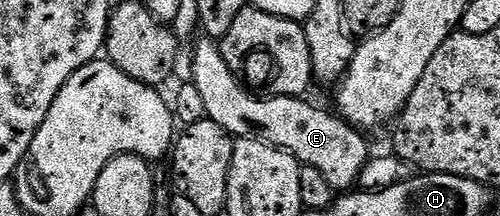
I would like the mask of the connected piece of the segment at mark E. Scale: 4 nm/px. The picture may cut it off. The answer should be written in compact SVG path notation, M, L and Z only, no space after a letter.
M204 36L192 50L193 74L191 82L198 88L206 104L208 118L231 134L233 139L253 138L292 154L301 166L318 168L333 192L348 192L359 183L360 173L368 163L368 142L357 127L344 121L339 113L320 106L311 106L303 97L278 98L253 92L225 66L219 45Z

